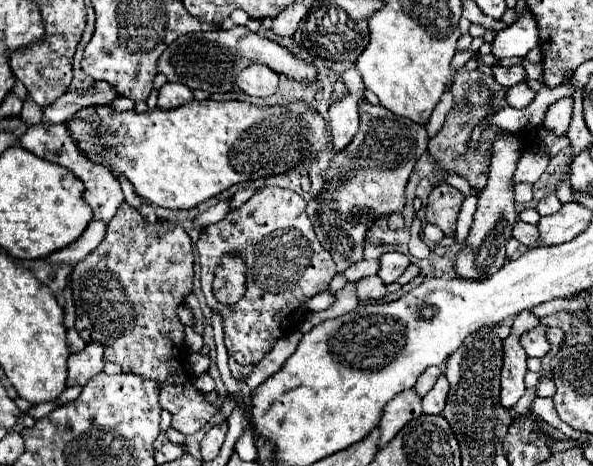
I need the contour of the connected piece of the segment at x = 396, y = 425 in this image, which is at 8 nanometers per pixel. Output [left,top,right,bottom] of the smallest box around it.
[379,389,423,447]

